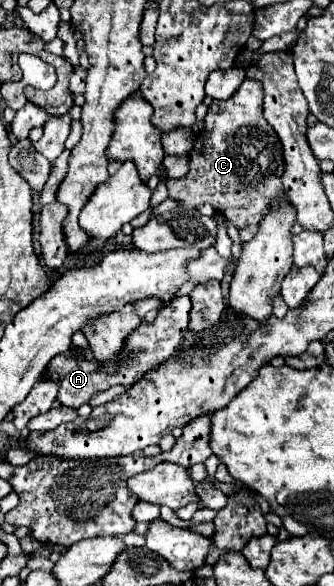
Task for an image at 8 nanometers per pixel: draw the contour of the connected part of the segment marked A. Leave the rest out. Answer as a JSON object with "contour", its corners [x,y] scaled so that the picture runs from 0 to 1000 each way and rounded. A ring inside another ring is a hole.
{"contour":[[[539,505],[521,509],[509,519],[497,519],[473,539],[461,543],[461,549],[425,549],[419,560],[407,560],[371,584],[371,594],[347,604],[347,614],[329,621],[299,621],[293,614],[269,614],[263,604],[246,608],[240,594],[216,594],[204,601],[186,601],[174,608],[162,608],[138,628],[132,645],[156,648],[174,655],[174,686],[186,693],[210,693],[210,696],[240,696],[246,689],[257,689],[287,669],[311,669],[335,659],[395,659],[401,652],[413,652],[419,645],[431,645],[437,635],[449,635],[455,628],[467,628],[467,621],[485,621],[491,614],[503,614],[503,608],[515,608],[527,601],[527,594],[539,590],[551,567],[563,563],[563,532],[569,532],[569,509],[563,505]]]}

